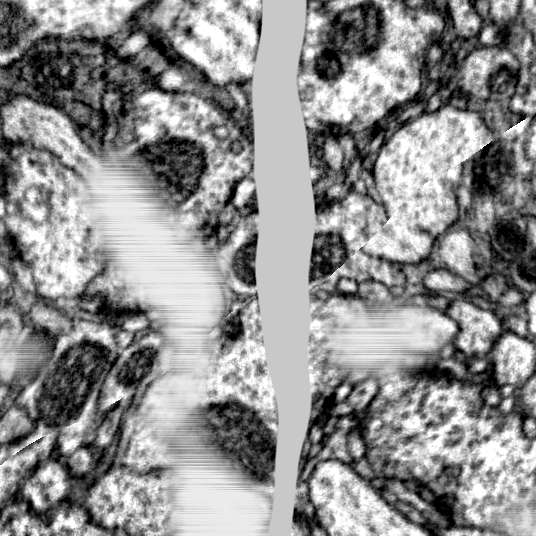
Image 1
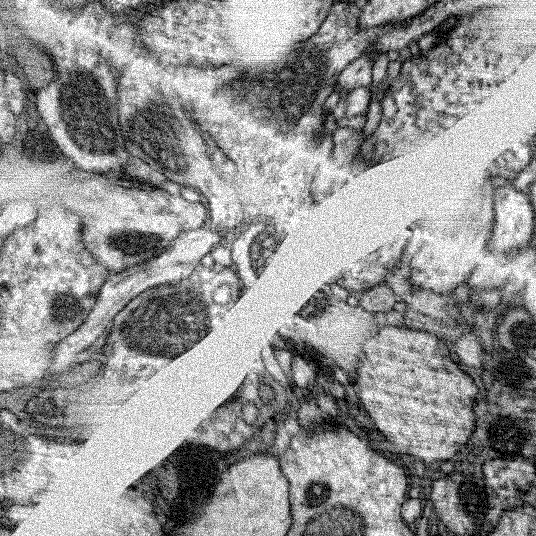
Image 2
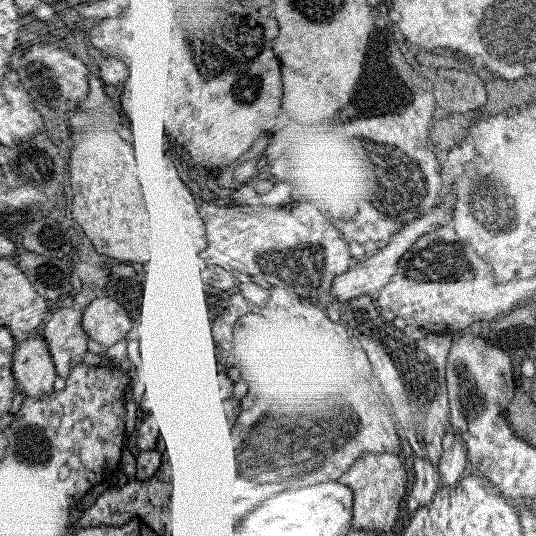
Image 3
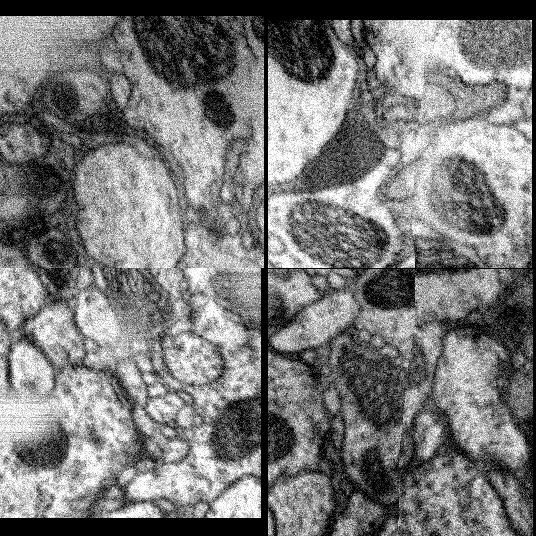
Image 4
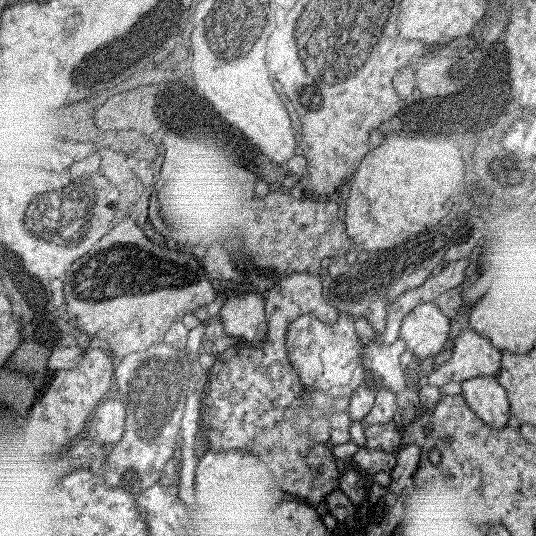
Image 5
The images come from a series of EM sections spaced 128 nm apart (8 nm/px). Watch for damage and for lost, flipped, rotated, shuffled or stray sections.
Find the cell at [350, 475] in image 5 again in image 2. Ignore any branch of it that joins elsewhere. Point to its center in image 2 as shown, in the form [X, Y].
[358, 72]

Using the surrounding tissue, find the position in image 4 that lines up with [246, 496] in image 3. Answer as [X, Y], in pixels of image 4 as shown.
[221, 477]

